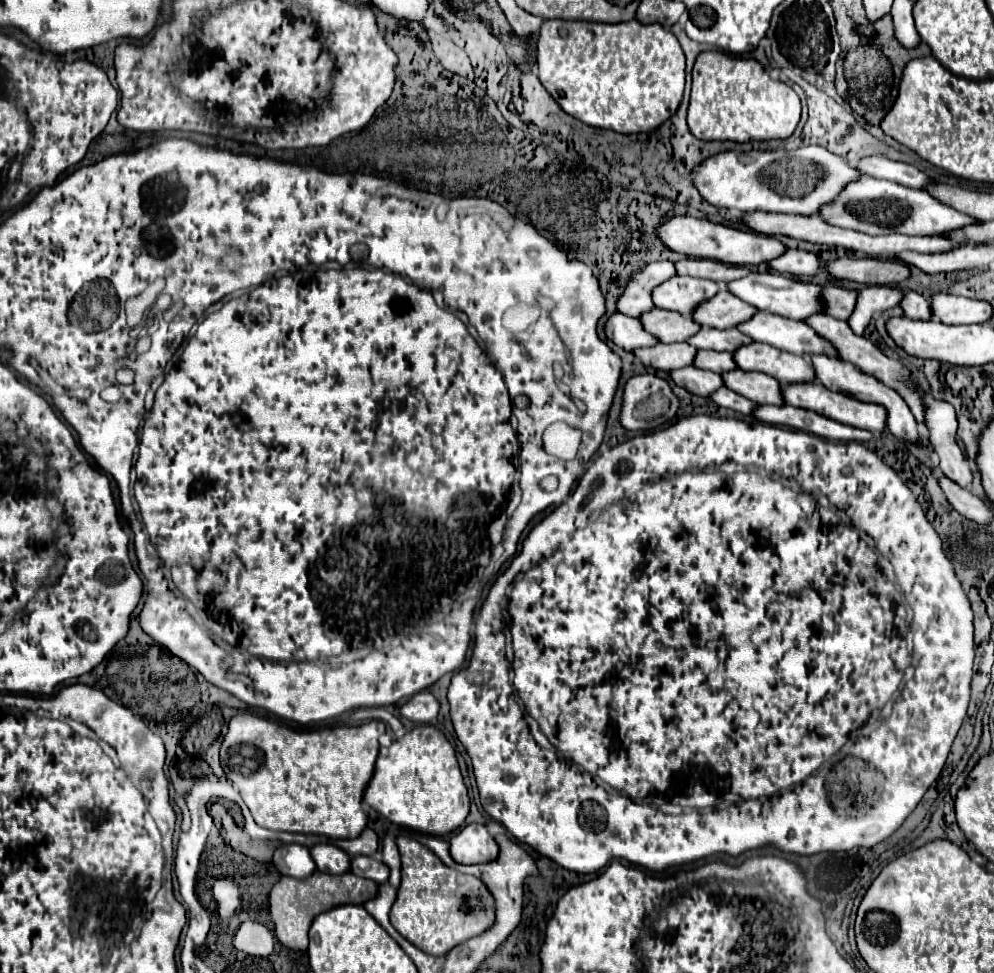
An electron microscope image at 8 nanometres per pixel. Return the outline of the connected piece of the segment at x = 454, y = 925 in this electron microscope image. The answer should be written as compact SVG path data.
M397 836L395 842L401 854L401 886L395 908L391 908L391 924L411 944L427 954L443 956L459 942L485 932L495 922L491 892L479 878L459 874L445 866L429 848L413 838Z

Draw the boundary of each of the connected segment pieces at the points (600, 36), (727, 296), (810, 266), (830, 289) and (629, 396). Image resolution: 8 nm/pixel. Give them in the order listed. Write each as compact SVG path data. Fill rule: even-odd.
M545 20L537 40L537 72L545 90L573 118L597 128L639 134L659 128L677 112L685 86L685 56L677 38L663 26L643 26L639 20L619 24Z
M725 286L709 300L703 300L691 314L691 318L701 326L711 328L733 328L739 322L745 322L755 314L757 310L753 306L747 306L747 302L735 298Z
M785 250L785 254L767 262L775 272L793 276L813 276L819 270L819 256L805 250Z
M825 286L821 292L821 300L825 304L823 312L825 310L837 310L837 312L831 312L829 316L833 316L837 320L847 320L849 316L845 312L851 314L851 310L855 308L855 298L857 298L855 290L845 290L839 286Z
M653 374L627 380L619 422L625 430L655 430L679 410L679 400L669 384Z

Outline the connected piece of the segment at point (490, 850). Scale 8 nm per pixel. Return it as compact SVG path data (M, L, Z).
M467 824L451 838L451 856L459 864L483 864L497 858L497 842L483 824Z

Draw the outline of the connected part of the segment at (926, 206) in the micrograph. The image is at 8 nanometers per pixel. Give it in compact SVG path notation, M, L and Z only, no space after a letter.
M859 176L855 182L849 182L831 202L821 206L819 216L825 222L831 222L831 226L859 224L859 226L847 226L847 228L867 232L873 236L875 234L895 234L895 232L909 234L909 236L935 236L945 230L963 228L973 222L973 218L967 218L965 214L959 214L957 210L943 206L939 200L931 198L925 190L907 188L897 182L877 180L871 176Z

